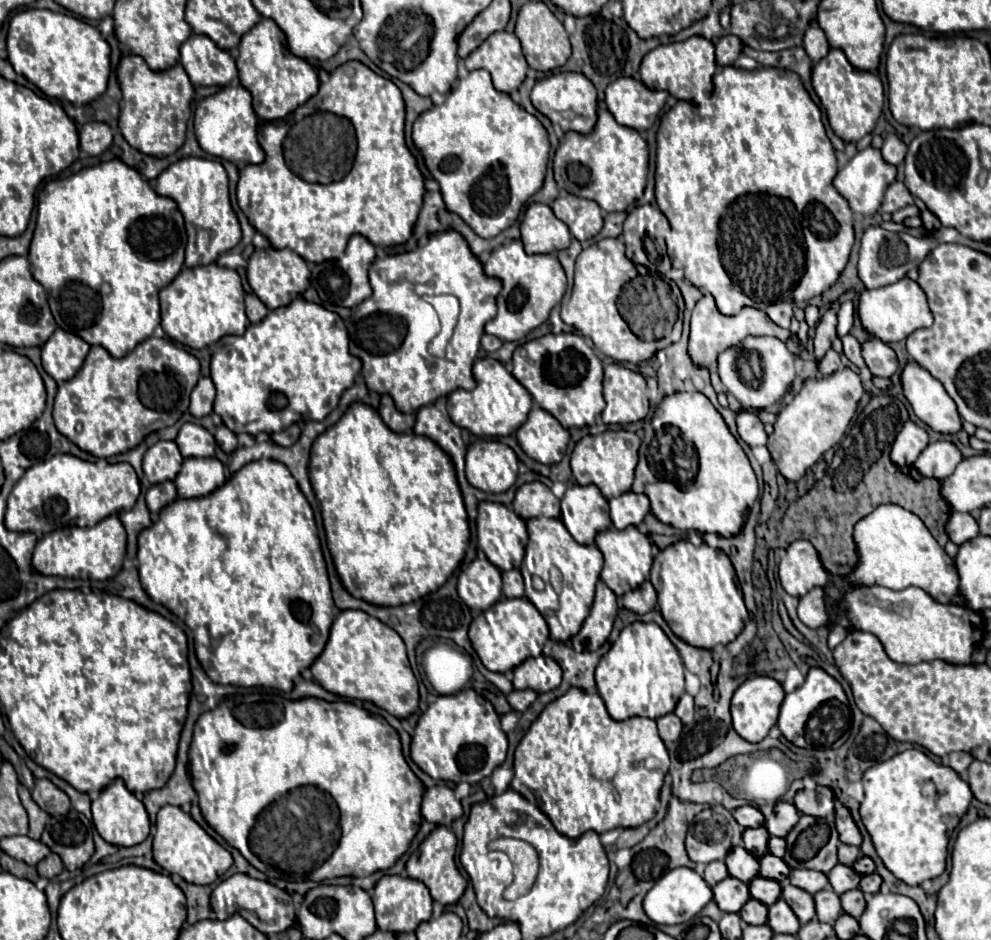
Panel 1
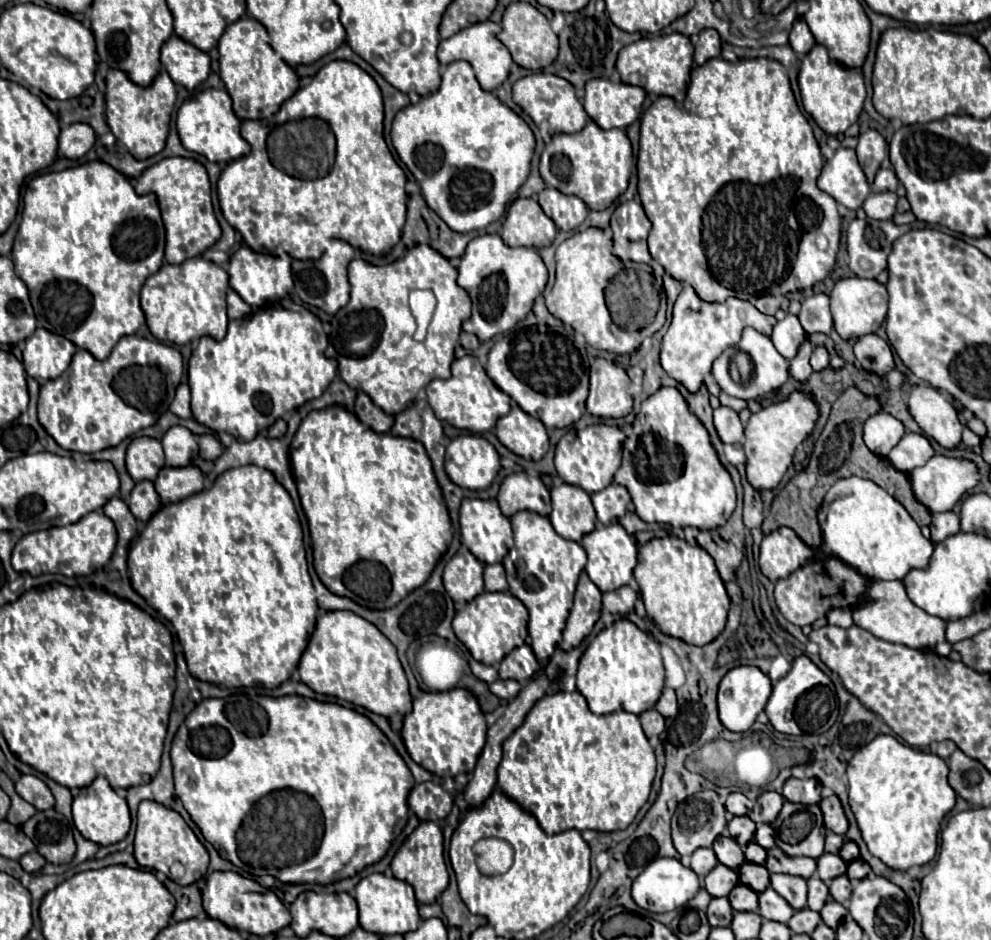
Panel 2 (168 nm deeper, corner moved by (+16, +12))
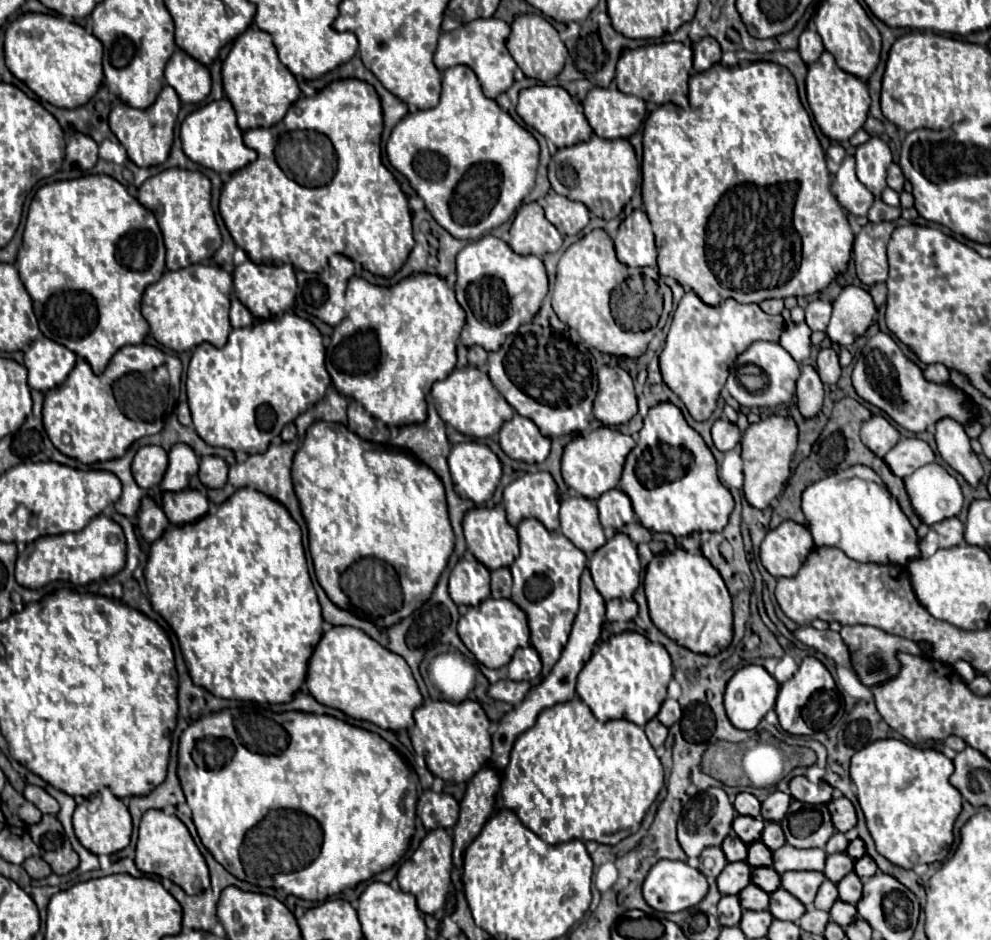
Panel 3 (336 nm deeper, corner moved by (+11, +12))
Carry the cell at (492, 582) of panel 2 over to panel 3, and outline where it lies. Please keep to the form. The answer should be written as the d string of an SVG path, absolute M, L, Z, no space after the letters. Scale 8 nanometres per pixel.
M499 568L491 572L491 596L509 598L511 594L511 572L509 568Z

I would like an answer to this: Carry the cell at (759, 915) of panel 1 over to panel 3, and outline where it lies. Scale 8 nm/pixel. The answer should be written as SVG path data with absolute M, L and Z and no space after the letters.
M749 884L739 892L741 906L747 910L767 910L769 908L769 894L763 892L759 886Z

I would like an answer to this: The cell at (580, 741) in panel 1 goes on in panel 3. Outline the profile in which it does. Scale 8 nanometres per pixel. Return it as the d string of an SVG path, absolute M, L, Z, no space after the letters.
M579 698L547 708L537 716L535 726L515 740L509 766L501 780L503 806L515 812L531 832L551 846L571 840L593 840L615 846L639 830L661 788L663 766L649 744L645 730L629 720L599 724L587 704Z

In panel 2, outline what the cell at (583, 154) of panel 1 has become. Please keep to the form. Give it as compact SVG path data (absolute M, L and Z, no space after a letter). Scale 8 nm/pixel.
M590 120L580 132L552 136L540 156L540 174L548 186L582 198L590 210L604 210L628 188L632 160L632 146L622 128L604 130Z

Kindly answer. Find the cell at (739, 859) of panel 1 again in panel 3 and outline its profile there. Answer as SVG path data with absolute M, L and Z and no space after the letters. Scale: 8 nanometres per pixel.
M733 832L725 838L721 848L723 848L723 852L725 852L729 862L737 862L737 860L745 862L747 860L747 844L737 834L733 834Z

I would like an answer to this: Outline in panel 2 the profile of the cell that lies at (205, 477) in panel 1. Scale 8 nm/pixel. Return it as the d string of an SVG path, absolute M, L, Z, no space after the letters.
M164 466L154 480L156 492L160 500L184 500L184 496L192 496L192 492L200 492L204 488L204 474L198 466L182 466L172 468Z

